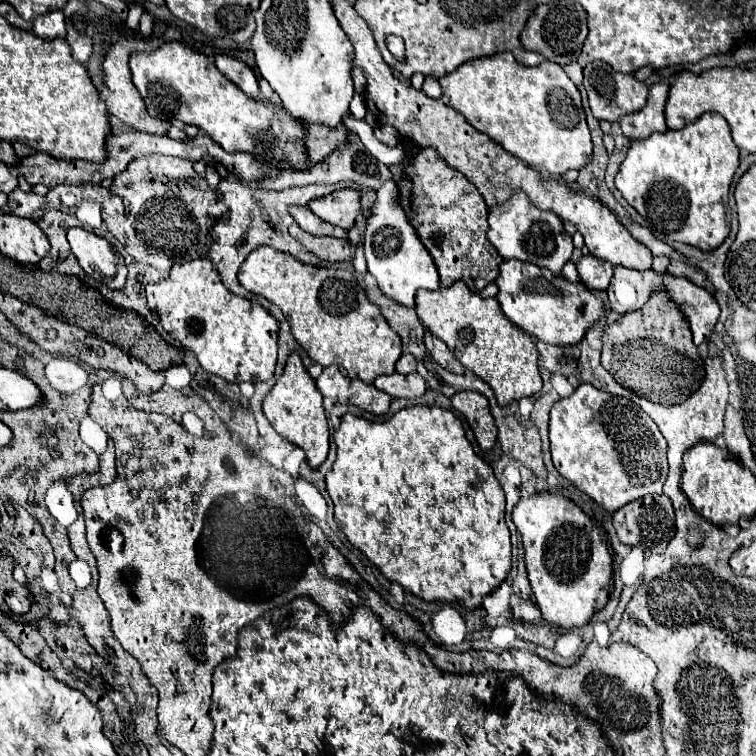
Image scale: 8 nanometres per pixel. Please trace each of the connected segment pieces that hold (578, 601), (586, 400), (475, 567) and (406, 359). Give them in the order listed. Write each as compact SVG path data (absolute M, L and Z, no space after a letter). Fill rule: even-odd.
M556 492L522 498L514 506L512 520L522 536L532 596L542 616L554 626L586 626L594 612L606 606L610 594L612 554L604 532L592 524L580 506Z
M580 384L572 396L560 398L550 410L550 452L556 470L582 492L586 492L598 506L608 512L616 512L628 502L634 502L646 494L662 494L662 486L668 474L666 440L658 432L658 426L646 412L628 398L602 392L590 384Z
M414 406L396 412L388 422L366 422L364 418L346 414L342 418L340 428L334 434L338 444L338 458L332 470L326 474L326 490L334 502L334 520L338 528L344 532L348 542L358 548L370 562L378 566L378 570L390 580L398 582L404 590L412 592L414 596L422 598L424 602L448 602L448 604L462 604L468 610L476 610L482 604L482 598L494 592L502 580L508 576L512 560L510 560L510 530L504 520L504 492L500 482L494 478L492 468L474 454L472 444L466 440L462 422L444 408L438 406Z
M402 354L400 360L396 362L396 372L400 374L412 374L416 370L416 358L410 354Z

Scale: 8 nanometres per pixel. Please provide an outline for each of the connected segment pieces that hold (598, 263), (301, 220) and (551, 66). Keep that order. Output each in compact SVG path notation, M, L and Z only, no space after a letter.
M582 256L576 264L580 280L586 284L586 288L590 290L606 290L610 286L610 280L614 276L614 268L594 256Z
M290 206L288 212L292 214L294 222L296 222L302 230L306 230L306 232L310 232L310 234L314 234L314 236L348 238L348 230L342 230L342 228L338 228L338 226L332 226L332 224L328 224L328 222L322 222L322 220L320 220L318 216L314 216L306 206Z
M510 52L482 56L480 60L468 60L466 64L460 64L454 72L440 78L440 86L444 102L460 112L470 126L474 126L482 134L488 134L494 142L502 144L506 152L520 158L528 166L542 170L544 174L562 176L572 168L580 170L592 160L592 140L586 126L580 92L576 84L566 76L562 66L554 62L542 62L530 68L518 64Z

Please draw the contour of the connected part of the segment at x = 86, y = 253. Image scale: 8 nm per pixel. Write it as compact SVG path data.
M82 228L68 230L68 242L78 258L78 264L90 278L100 280L110 290L122 290L126 284L126 266L124 258L116 254L104 238L86 232Z

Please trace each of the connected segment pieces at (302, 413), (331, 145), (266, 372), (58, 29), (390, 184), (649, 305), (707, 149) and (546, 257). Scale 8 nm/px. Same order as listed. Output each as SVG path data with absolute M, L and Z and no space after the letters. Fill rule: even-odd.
M290 354L282 376L266 394L262 408L264 408L264 416L282 438L286 438L288 442L292 442L294 446L306 452L306 462L310 468L318 468L326 460L330 434L328 434L326 414L322 408L322 394L318 392L314 380L302 366L302 360L298 354Z
M308 124L306 136L304 136L304 148L306 148L306 160L308 164L316 164L324 160L336 146L344 144L348 136L346 126L338 126L336 130L326 128L322 124Z
M210 260L174 264L168 278L146 286L146 296L148 308L158 314L162 328L192 350L206 372L236 384L256 384L274 376L278 322L260 304L226 290Z
M54 10L42 16L34 18L34 30L36 36L52 40L52 38L66 38L66 28L64 28L64 12Z
M388 180L378 190L378 198L372 206L372 214L366 218L364 250L366 250L368 272L378 280L378 288L390 300L412 308L414 294L418 288L426 288L426 290L440 288L440 280L432 256L430 252L426 252L422 240L418 240L418 232L414 232L414 226L410 224L406 212L398 204L398 186L394 180Z
M664 288L652 292L642 308L626 312L610 324L602 338L602 366L620 386L632 390L636 396L646 396L646 400L684 402L702 384L704 368L700 364L700 350L692 342L688 320Z
M710 112L682 130L654 132L644 140L632 142L616 174L616 188L646 218L648 228L658 240L714 250L730 232L722 200L730 192L736 168L738 148L732 142L728 122Z
M524 192L512 194L510 202L494 208L488 214L488 240L494 244L498 254L506 258L518 258L522 262L532 262L544 268L550 268L554 274L562 274L564 264L572 258L572 238L564 232L562 222L552 212L540 212L536 206L528 202L528 196Z

